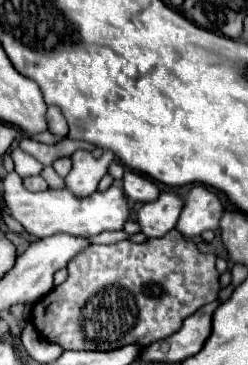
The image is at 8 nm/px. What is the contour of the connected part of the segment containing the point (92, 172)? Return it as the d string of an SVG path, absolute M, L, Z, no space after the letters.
M76 150L72 156L72 172L64 178L66 190L70 190L76 198L86 198L96 192L100 178L106 174L108 164L114 162L112 152L104 152L100 158L94 158L86 150Z

